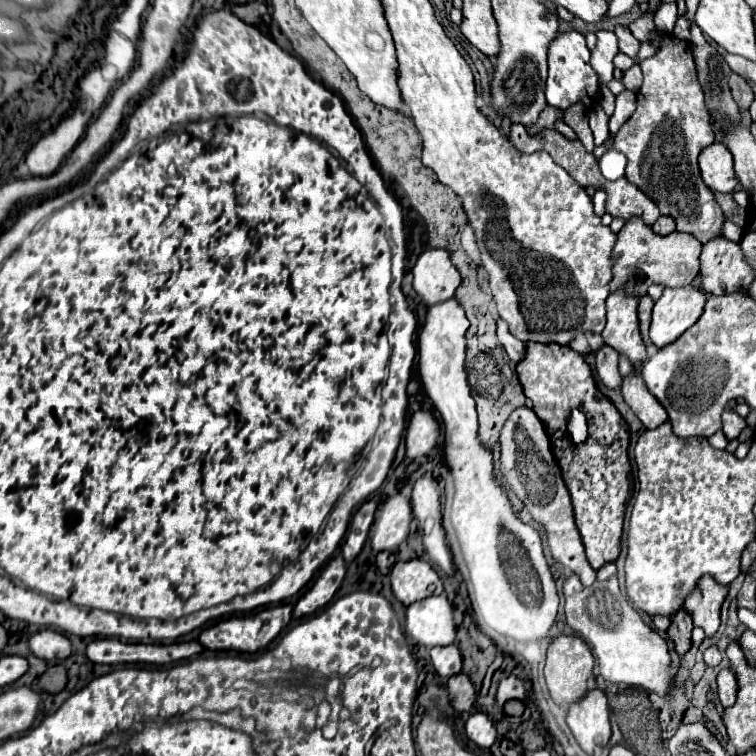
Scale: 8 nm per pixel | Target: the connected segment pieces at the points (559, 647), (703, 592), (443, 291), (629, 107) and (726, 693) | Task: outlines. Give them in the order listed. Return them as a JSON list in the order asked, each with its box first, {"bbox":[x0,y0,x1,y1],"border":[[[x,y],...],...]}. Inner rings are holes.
[{"bbox":[544,635,594,709],"border":[[[558,635],[550,641],[544,675],[546,675],[546,683],[548,683],[552,699],[562,709],[568,709],[568,705],[584,697],[584,693],[588,691],[588,677],[592,675],[592,669],[594,669],[594,657],[586,641],[574,635]]]},{"bbox":[684,575,728,637],"border":[[[710,575],[702,577],[694,587],[694,593],[684,601],[684,609],[692,615],[694,625],[702,627],[712,637],[720,627],[720,607],[728,595],[726,585],[718,585]]]},{"bbox":[412,249,460,305],"border":[[[426,249],[412,267],[414,291],[426,305],[454,297],[460,273],[452,265],[446,249]]]},{"bbox":[610,91,636,147],"border":[[[622,91],[616,95],[616,109],[614,109],[614,115],[610,117],[610,147],[614,143],[614,137],[620,129],[620,125],[634,113],[636,109],[636,93],[632,91]]]},{"bbox":[718,669,738,707],"border":[[[722,669],[718,673],[718,699],[722,701],[724,707],[732,707],[736,703],[736,693],[738,693],[738,683],[736,683],[736,673],[732,669]]]}]

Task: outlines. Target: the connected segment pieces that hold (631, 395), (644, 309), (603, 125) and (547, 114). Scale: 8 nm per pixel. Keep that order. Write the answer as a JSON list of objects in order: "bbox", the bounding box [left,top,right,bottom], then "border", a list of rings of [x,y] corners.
[{"bbox":[622,363,668,429],"border":[[[642,363],[634,365],[634,371],[624,377],[622,381],[622,397],[630,405],[630,409],[636,413],[636,417],[642,421],[646,429],[654,429],[668,421],[668,415],[664,407],[656,401],[656,397],[646,389],[642,379]]]},{"bbox":[638,295,654,345],"border":[[[644,295],[640,299],[640,305],[638,305],[638,317],[640,317],[640,333],[642,333],[642,339],[646,345],[652,345],[650,337],[648,337],[648,327],[650,327],[650,315],[652,315],[652,307],[654,307],[654,301]]]},{"bbox":[588,107,608,145],"border":[[[594,107],[588,119],[590,119],[590,129],[594,133],[594,143],[602,145],[608,139],[608,115],[602,111],[602,107]]]},{"bbox":[526,107,562,137],"border":[[[548,107],[548,109],[542,111],[542,117],[538,117],[538,121],[534,125],[526,127],[526,131],[530,131],[530,135],[534,137],[534,135],[542,133],[544,129],[556,129],[554,125],[556,125],[558,119],[562,119],[562,111],[558,111],[554,107]]]}]

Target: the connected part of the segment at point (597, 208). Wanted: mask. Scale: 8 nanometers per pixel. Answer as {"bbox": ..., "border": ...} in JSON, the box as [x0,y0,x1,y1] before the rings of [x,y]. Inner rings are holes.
{"bbox":[592,189,606,217],"border":[[[603,189],[596,190],[592,197],[594,213],[601,217],[605,213],[606,193]]]}

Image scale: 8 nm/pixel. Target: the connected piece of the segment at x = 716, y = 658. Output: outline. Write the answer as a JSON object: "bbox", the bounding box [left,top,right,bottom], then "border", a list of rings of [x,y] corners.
{"bbox":[704,645,722,667],"border":[[[716,645],[708,647],[708,649],[704,651],[704,661],[706,661],[708,667],[716,667],[716,665],[722,661],[722,653],[720,653],[720,649],[718,649]]]}

